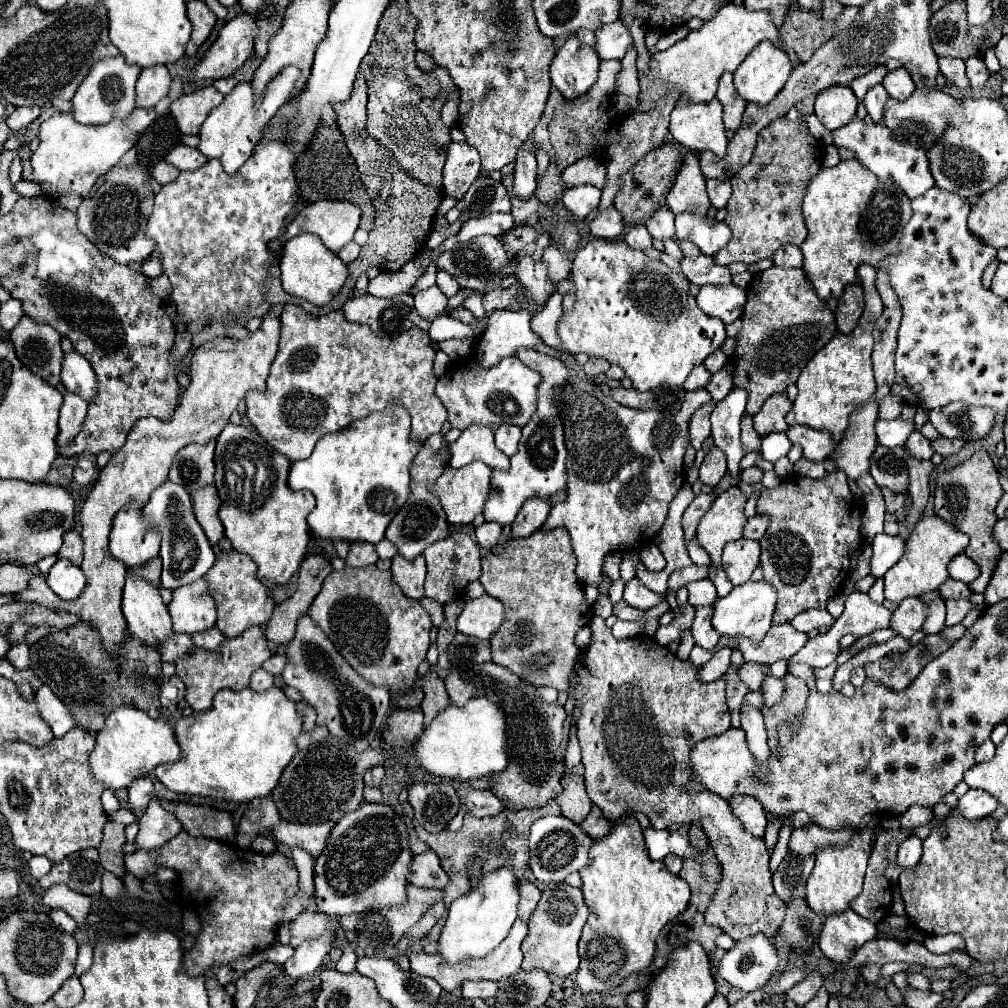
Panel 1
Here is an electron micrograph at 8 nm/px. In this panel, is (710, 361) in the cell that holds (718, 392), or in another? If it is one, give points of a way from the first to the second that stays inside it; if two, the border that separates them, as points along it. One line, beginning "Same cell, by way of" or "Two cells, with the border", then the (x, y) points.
Two cells, with the border (712, 374), (715, 374), (716, 372), (721, 370), (725, 364), (730, 362)

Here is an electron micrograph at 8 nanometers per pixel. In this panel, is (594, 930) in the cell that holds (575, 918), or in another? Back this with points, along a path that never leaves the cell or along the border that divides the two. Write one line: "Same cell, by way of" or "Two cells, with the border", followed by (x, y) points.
Two cells, with the border (573, 977), (580, 966), (578, 943), (583, 928), (587, 923), (587, 918), (589, 917), (589, 907), (587, 906), (586, 900), (584, 899), (581, 887)

